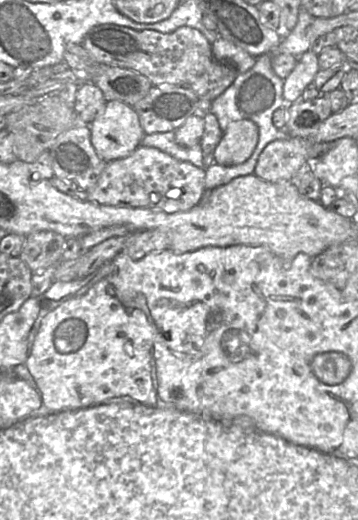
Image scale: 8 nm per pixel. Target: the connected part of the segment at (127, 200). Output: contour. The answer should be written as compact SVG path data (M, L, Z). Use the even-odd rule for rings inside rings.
M140 145L129 156L107 162L96 185L86 192L87 201L100 205L175 213L196 206L203 199L205 191L203 168L180 161L157 148Z

